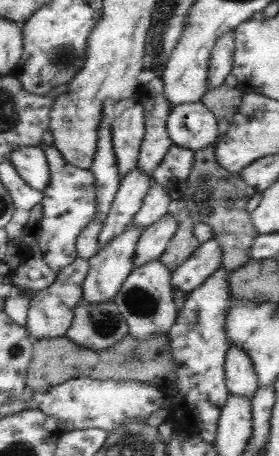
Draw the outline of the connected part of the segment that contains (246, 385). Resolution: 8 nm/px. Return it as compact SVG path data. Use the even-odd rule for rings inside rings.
M231 345L226 354L224 367L228 393L251 398L259 385L252 359L246 354L246 350Z

